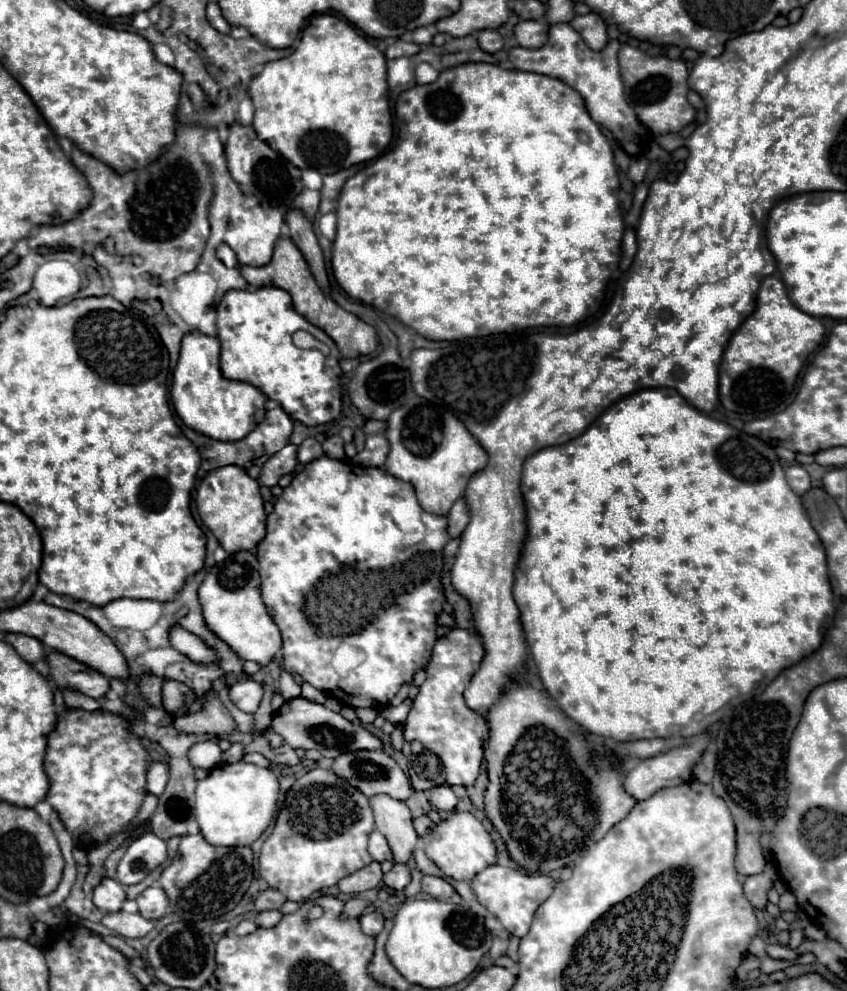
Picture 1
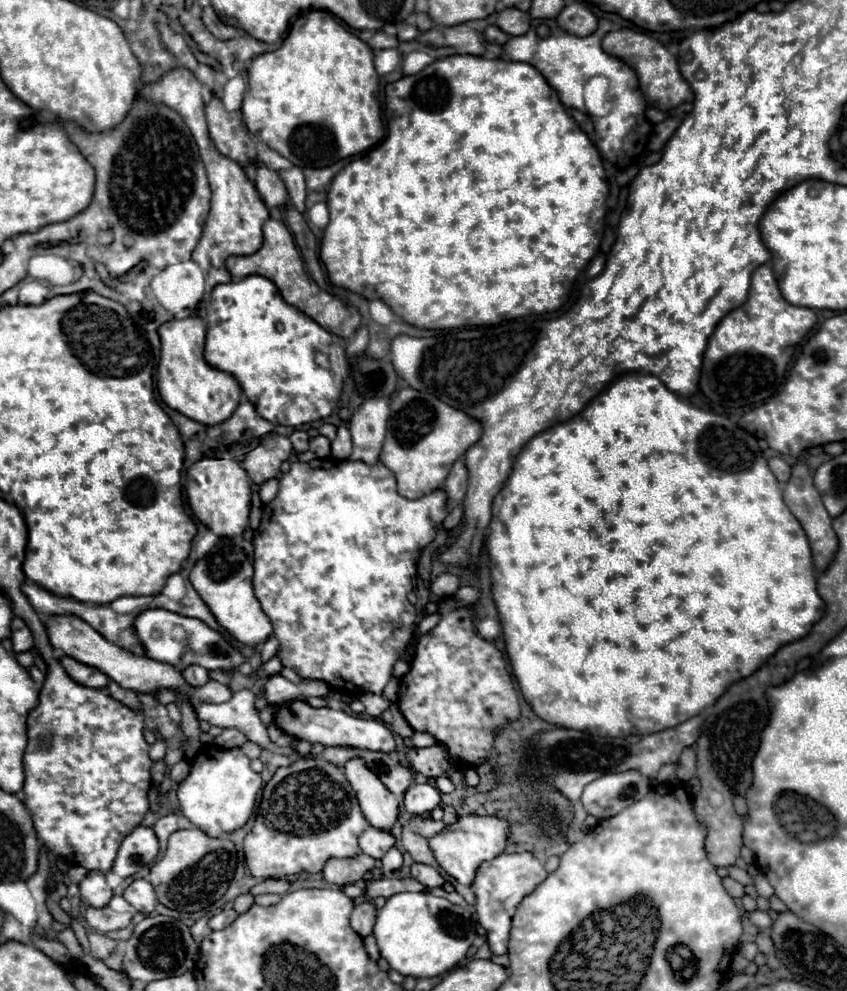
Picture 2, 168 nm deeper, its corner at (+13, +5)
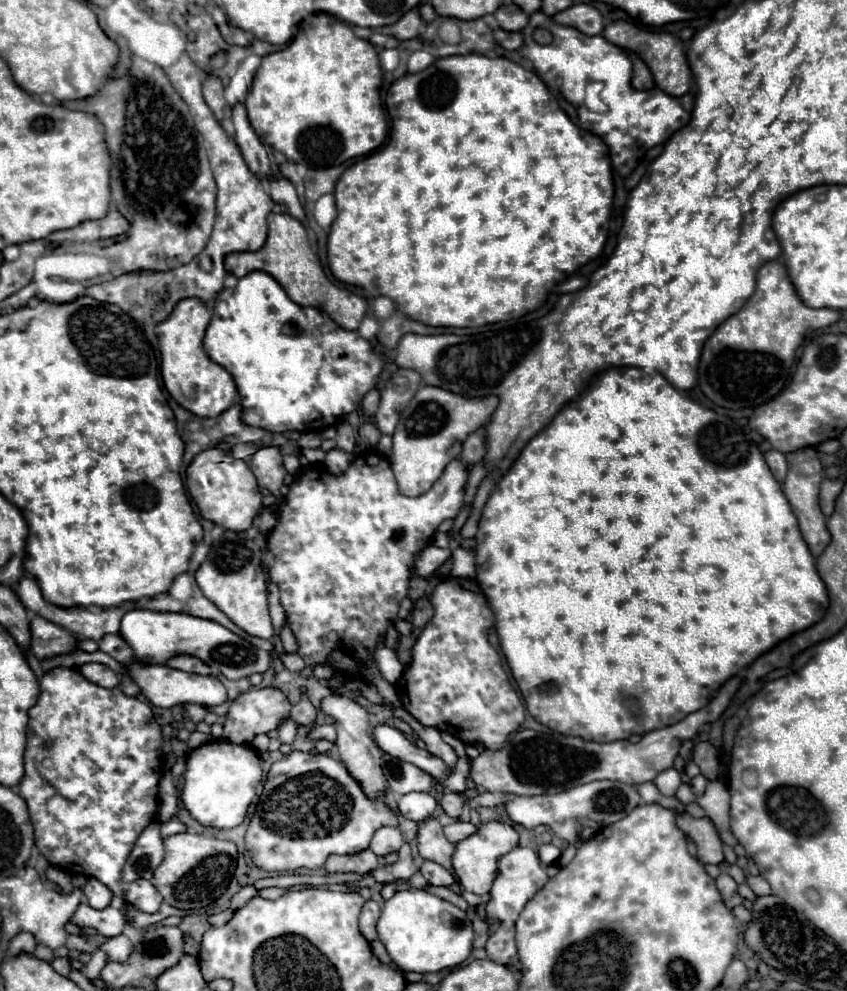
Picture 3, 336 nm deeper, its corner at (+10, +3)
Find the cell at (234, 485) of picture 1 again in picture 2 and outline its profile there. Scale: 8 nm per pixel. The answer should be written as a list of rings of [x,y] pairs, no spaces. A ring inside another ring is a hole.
[[[201,458],[187,470],[185,492],[191,512],[217,536],[241,536],[249,526],[251,486],[247,472],[235,460]]]

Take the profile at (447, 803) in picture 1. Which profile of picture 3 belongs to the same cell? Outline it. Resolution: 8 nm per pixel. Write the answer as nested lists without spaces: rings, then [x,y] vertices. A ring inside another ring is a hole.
[[[408,792],[400,798],[398,810],[404,818],[422,822],[434,814],[436,808],[436,798],[430,792]]]

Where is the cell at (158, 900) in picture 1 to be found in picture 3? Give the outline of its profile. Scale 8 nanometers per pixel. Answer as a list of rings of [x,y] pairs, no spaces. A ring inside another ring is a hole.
[[[134,880],[126,890],[126,900],[142,912],[156,912],[162,904],[160,892],[150,880]]]

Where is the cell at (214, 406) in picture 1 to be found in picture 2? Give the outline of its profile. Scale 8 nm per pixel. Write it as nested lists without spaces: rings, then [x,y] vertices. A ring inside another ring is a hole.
[[[189,316],[183,320],[171,320],[159,326],[161,336],[161,362],[157,368],[157,390],[161,394],[161,400],[185,414],[187,418],[205,424],[215,426],[225,422],[237,408],[241,398],[241,386],[233,376],[227,372],[211,368],[203,358],[205,348],[205,324],[197,316]]]

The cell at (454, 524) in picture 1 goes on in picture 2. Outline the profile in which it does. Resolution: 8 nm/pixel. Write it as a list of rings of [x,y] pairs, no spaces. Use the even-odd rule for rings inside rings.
[[[463,458],[457,460],[445,480],[445,486],[443,486],[443,492],[447,496],[447,502],[449,506],[455,506],[455,504],[461,504],[463,496],[465,496],[465,490],[467,490],[467,468],[465,468],[465,462]]]

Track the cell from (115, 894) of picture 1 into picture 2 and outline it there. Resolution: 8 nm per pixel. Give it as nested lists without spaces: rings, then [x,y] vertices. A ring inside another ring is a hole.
[[[91,870],[85,876],[85,880],[79,884],[79,890],[81,890],[81,900],[93,908],[107,906],[113,896],[113,890],[107,886],[105,874],[97,870]]]

